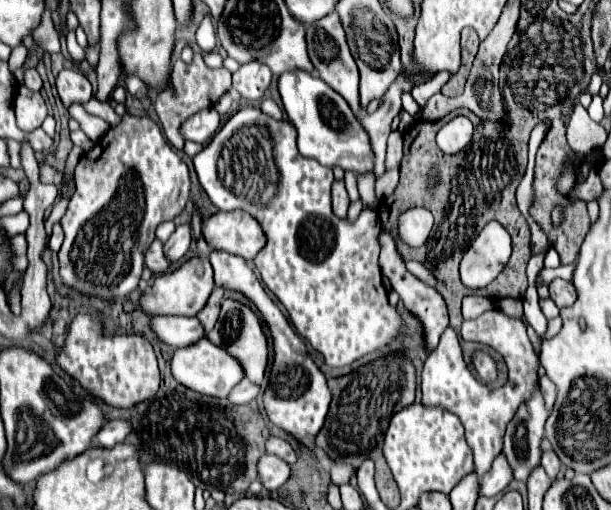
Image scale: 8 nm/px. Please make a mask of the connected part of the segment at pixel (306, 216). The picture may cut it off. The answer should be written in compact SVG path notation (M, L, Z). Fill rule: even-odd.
M245 106L241 108L235 116L231 116L225 126L211 138L211 142L199 152L195 154L193 158L193 164L195 164L195 170L197 170L197 176L199 176L199 182L203 186L203 190L207 192L209 200L219 208L219 210L245 210L249 212L251 216L255 216L259 220L259 224L263 226L265 234L267 234L267 246L265 250L255 258L255 268L259 270L265 286L279 298L279 302L285 306L285 310L289 312L289 318L295 326L295 330L317 350L323 354L325 358L325 364L331 366L331 368L343 368L343 366L351 366L355 360L359 360L361 356L369 354L369 352L375 352L375 350L381 350L385 346L389 346L393 340L397 338L405 338L405 324L403 324L403 318L401 314L397 312L395 306L391 306L387 302L387 290L383 288L383 280L381 280L381 270L379 270L379 264L377 264L377 258L379 258L379 242L377 242L377 236L379 236L379 230L381 230L381 222L379 222L379 216L375 210L371 208L363 208L363 214L355 220L355 222L349 222L347 218L337 218L331 210L331 184L333 184L333 172L331 168L319 164L317 160L311 160L311 158L303 158L297 150L297 132L293 130L293 124L291 122L277 122L269 116L265 116L259 108L255 106Z

